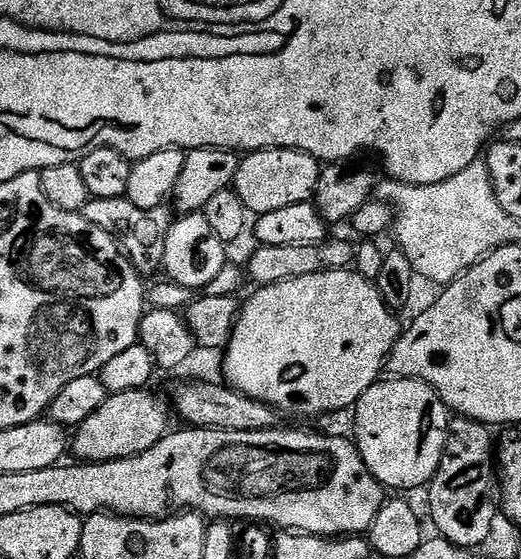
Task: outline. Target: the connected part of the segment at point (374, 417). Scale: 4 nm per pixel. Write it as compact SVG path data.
M387 377L385 380L375 382L372 388L368 388L368 392L364 392L364 396L360 396L358 403L352 407L353 414L352 441L357 446L370 474L376 476L381 486L385 486L390 492L406 492L402 490L429 487L431 480L434 479L434 473L440 468L440 460L452 421L451 411L444 405L433 386L418 378Z

